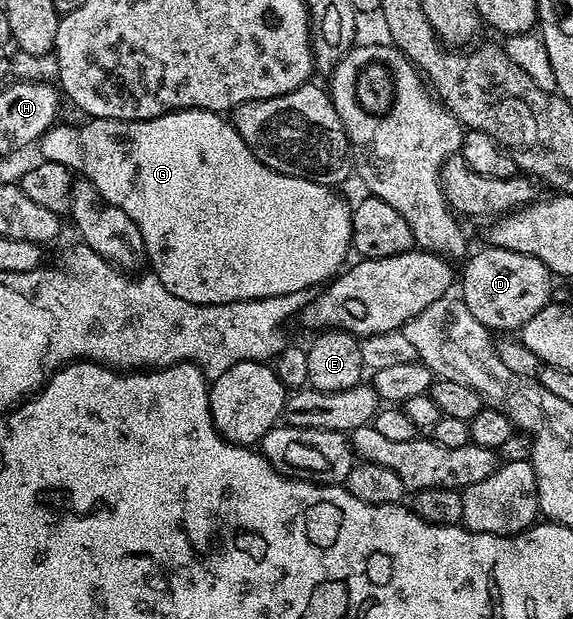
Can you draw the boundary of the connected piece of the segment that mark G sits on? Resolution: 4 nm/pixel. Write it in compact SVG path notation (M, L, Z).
M183 108L183 109L182 109L182 110L178 110L178 111L177 111L177 112L167 112L167 113L166 113L166 114L162 114L162 115L161 115L161 116L159 116L159 117L158 117L158 118L150 118L150 119L149 119L149 120L98 120L98 119L95 119L95 118L88 118L88 119L85 119L85 120L84 120L84 121L83 121L83 122L84 122L84 123L85 123L85 124L63 124L63 122L60 122L60 123L57 123L57 124L56 124L56 125L55 125L55 126L53 126L53 127L51 127L51 128L49 128L49 130L48 130L48 133L46 133L46 135L45 135L45 136L41 136L41 137L40 137L40 139L39 139L39 141L38 141L38 149L39 149L39 148L40 148L40 152L41 152L41 154L42 154L42 155L40 155L40 156L41 156L41 157L43 157L43 159L44 159L44 160L49 160L49 161L50 161L50 162L56 162L56 163L61 163L61 164L62 164L62 166L64 166L64 167L66 167L66 168L69 168L69 169L71 169L71 170L72 170L72 172L73 172L73 173L76 173L76 174L79 174L79 175L80 175L80 176L81 176L81 177L83 177L83 179L85 179L85 180L89 180L89 181L90 181L90 182L94 182L94 186L95 186L95 187L96 187L96 189L97 189L97 190L98 190L98 194L102 194L102 198L106 198L106 202L107 202L107 203L108 203L108 204L113 204L113 205L114 205L114 206L118 206L118 210L123 210L123 211L124 211L124 213L125 213L125 214L130 214L130 218L134 218L134 226L138 226L138 234L142 234L142 242L143 242L143 243L144 243L144 254L145 254L145 257L146 257L146 260L147 260L147 263L148 263L148 264L149 264L149 265L150 265L150 264L151 264L151 263L152 263L152 268L150 268L150 272L151 272L151 275L154 275L154 276L156 276L156 277L157 277L157 278L158 278L158 279L160 279L160 281L161 281L161 282L162 282L162 286L166 286L166 290L170 290L170 294L174 294L174 298L182 298L182 299L183 299L183 300L185 300L185 301L186 301L186 302L194 302L194 303L195 303L195 304L229 304L229 303L230 303L230 302L242 302L242 301L243 301L243 300L261 300L261 299L262 299L262 298L274 298L274 297L275 297L275 296L277 296L277 295L278 295L278 294L294 294L294 293L295 293L295 292L308 292L308 291L309 291L309 290L312 290L312 287L314 287L314 286L315 286L315 284L320 284L320 283L321 283L321 284L320 284L320 285L323 285L323 284L324 284L324 283L325 283L325 282L328 282L328 281L331 281L331 280L332 280L332 279L333 279L333 277L335 277L335 276L336 276L336 275L337 275L337 273L339 273L339 272L340 272L340 271L341 271L341 269L343 269L343 268L344 268L344 267L345 267L345 264L346 264L346 261L344 261L344 259L346 259L346 258L347 258L347 256L348 256L348 252L349 252L349 256L350 256L350 249L351 249L351 248L352 248L352 208L351 208L351 207L350 207L350 204L347 204L347 202L346 202L346 201L344 201L344 200L343 200L343 198L342 198L342 197L340 197L340 196L339 196L339 194L338 194L338 193L336 193L336 192L339 192L339 191L337 191L337 189L336 189L336 188L335 188L335 187L332 187L332 186L329 186L329 185L326 185L326 184L319 184L319 183L318 183L318 182L314 182L314 181L313 181L313 180L307 180L307 179L306 179L306 178L298 178L298 177L297 177L297 176L287 176L287 175L286 175L286 174L282 174L282 173L281 173L281 172L275 172L275 171L274 171L274 170L270 170L270 166L266 166L266 165L265 165L265 164L264 164L264 163L262 163L262 161L260 161L260 160L259 160L259 159L258 159L258 158L257 158L257 156L255 156L255 154L253 154L253 153L252 153L252 151L251 151L251 150L250 150L250 146L246 146L246 142L242 142L242 134L238 134L238 130L237 130L237 129L236 129L236 128L235 128L235 127L234 127L234 125L233 125L233 124L232 124L232 122L231 122L231 119L228 119L228 118L225 118L225 117L224 117L224 116L223 116L223 115L221 115L221 113L218 113L218 112L211 112L211 111L210 111L210 110L202 110L202 109L201 109L201 108Z

